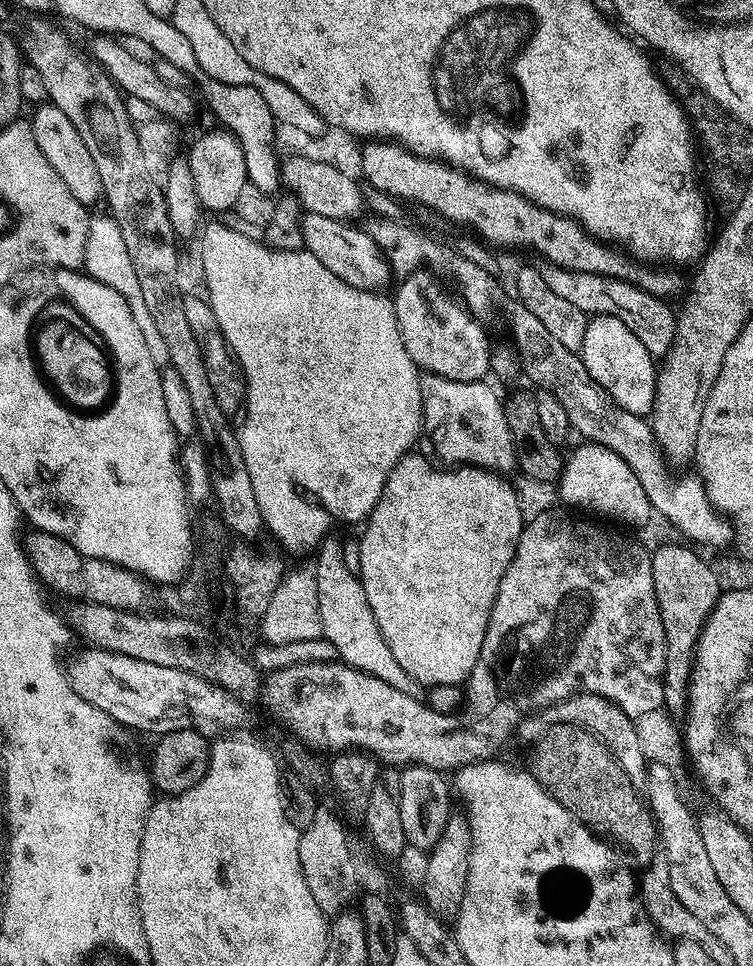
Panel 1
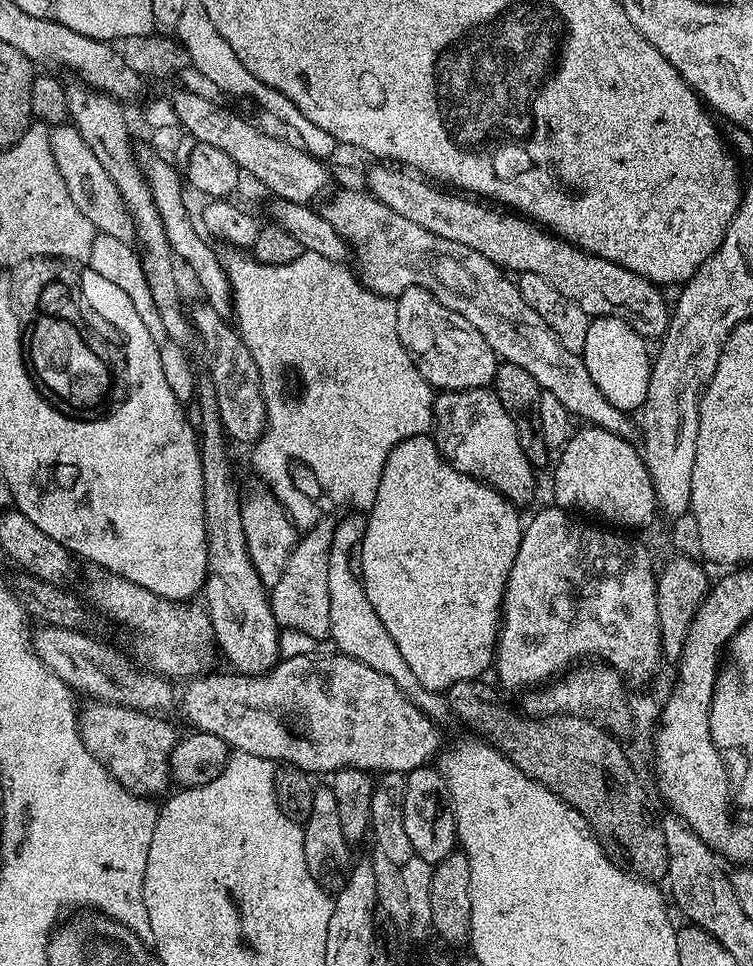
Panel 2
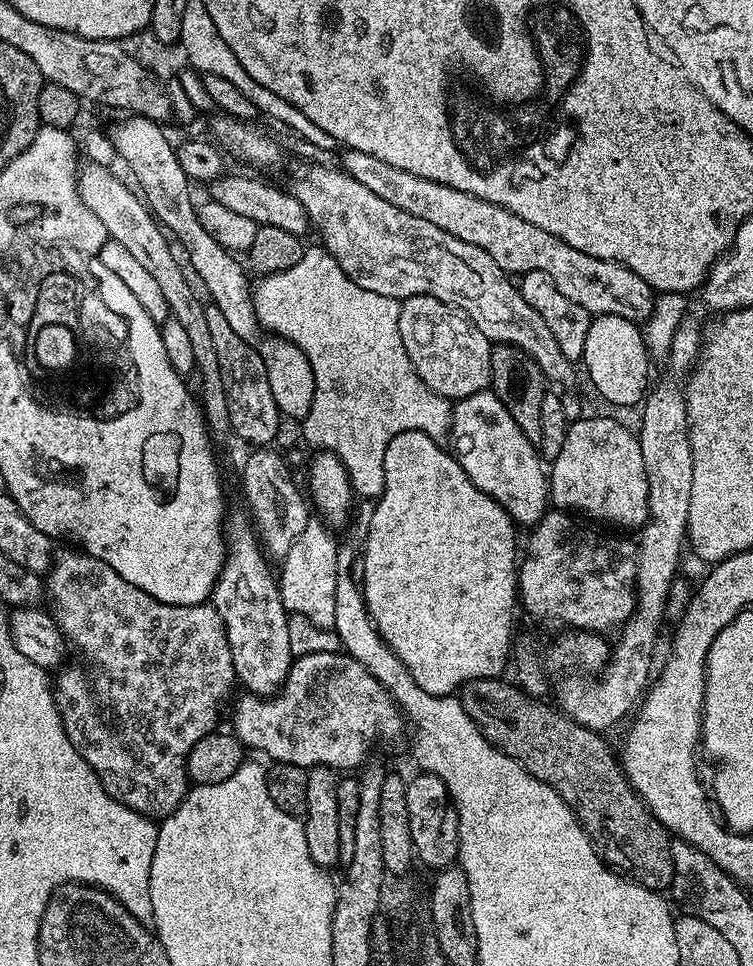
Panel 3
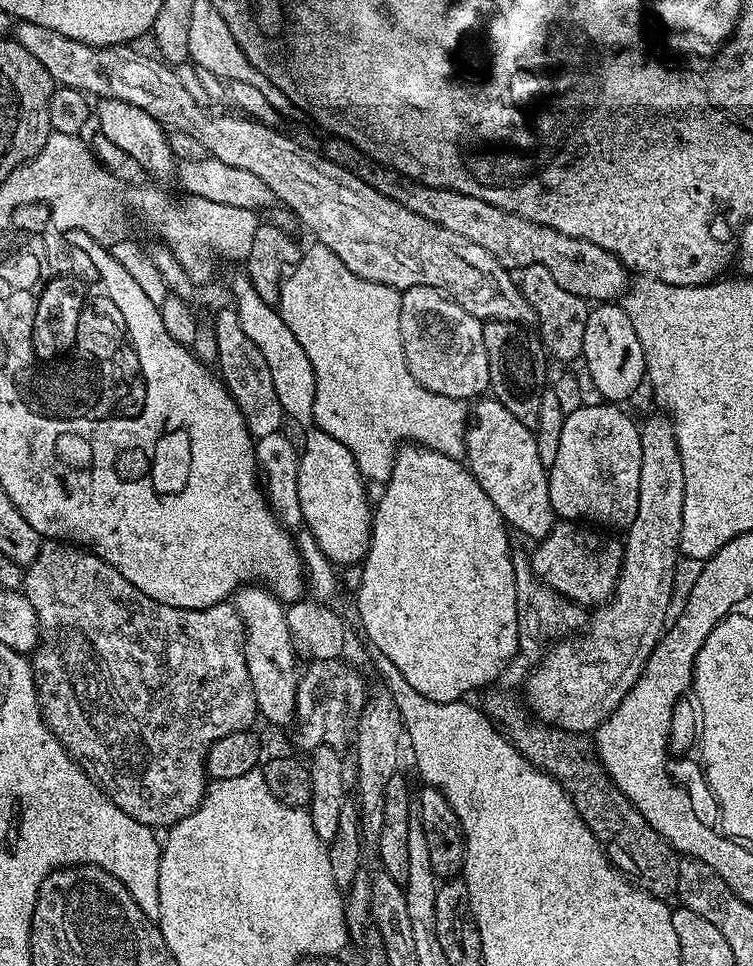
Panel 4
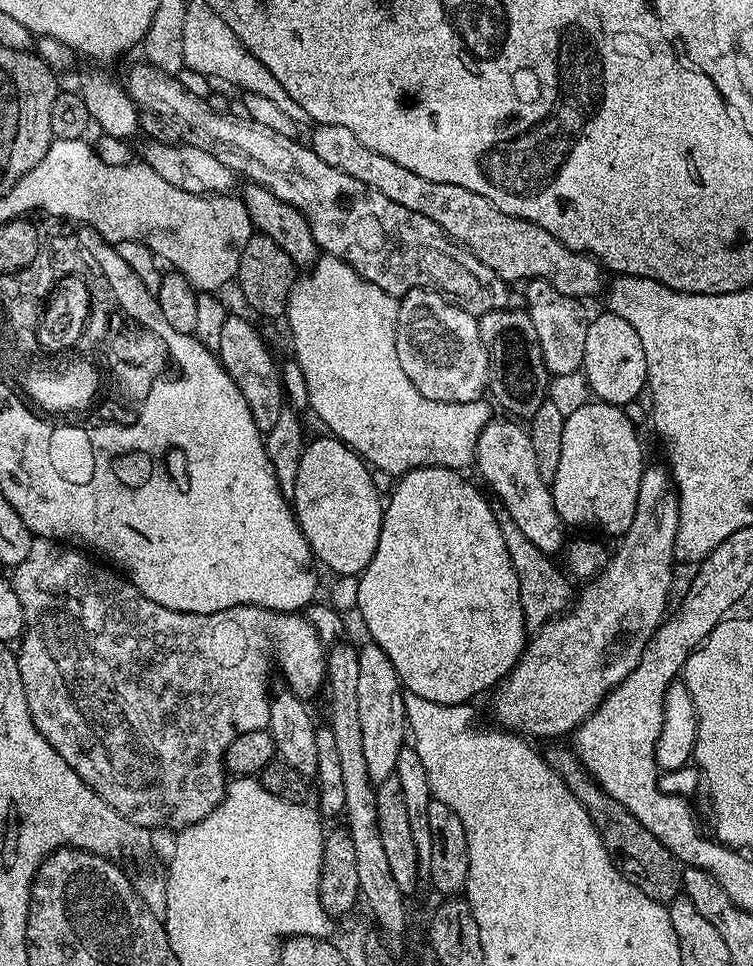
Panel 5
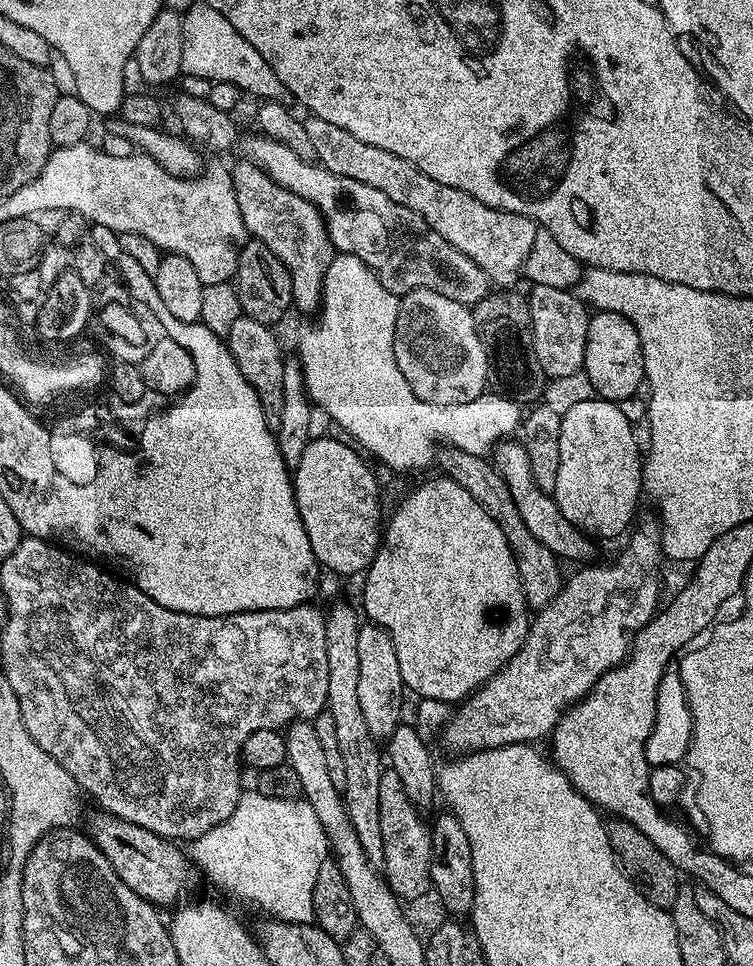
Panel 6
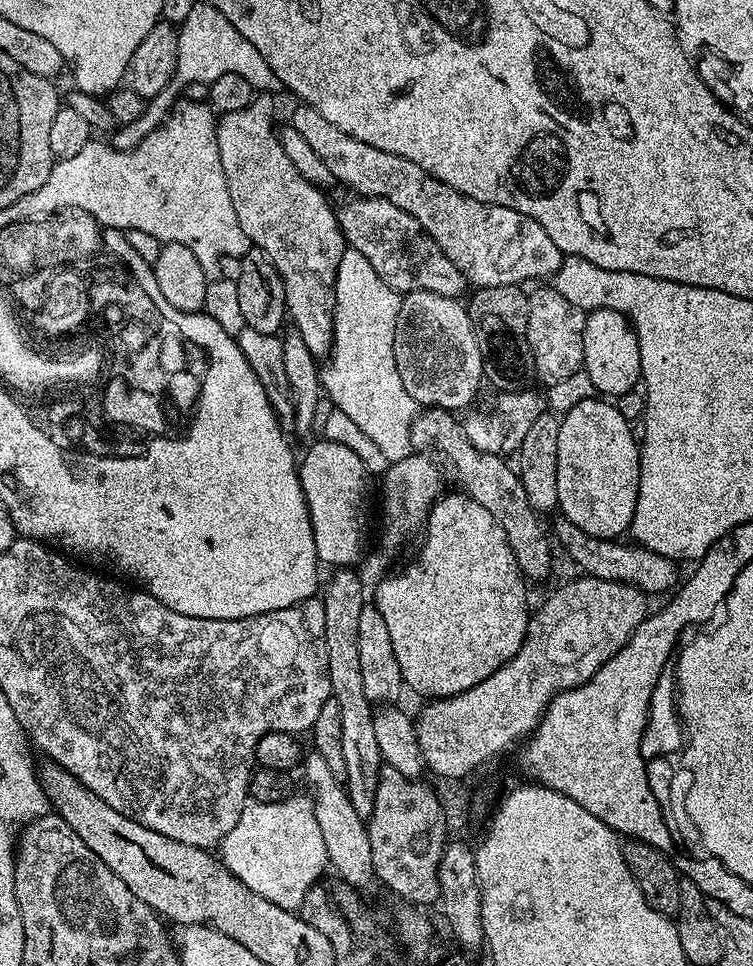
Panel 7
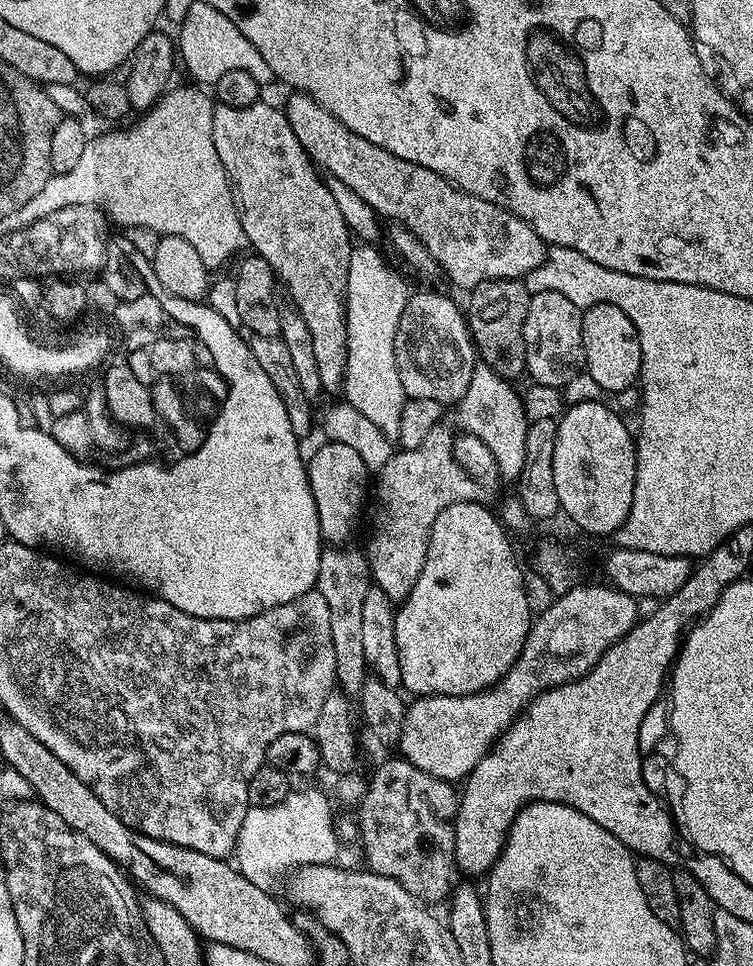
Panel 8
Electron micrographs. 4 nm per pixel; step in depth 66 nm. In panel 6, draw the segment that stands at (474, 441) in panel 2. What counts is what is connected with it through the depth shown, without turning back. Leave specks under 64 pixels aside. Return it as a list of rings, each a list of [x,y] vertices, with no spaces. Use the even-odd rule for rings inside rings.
[[[509,438],[500,441],[491,453],[490,460],[496,467],[496,472],[502,476],[502,481],[510,488],[510,495],[526,522],[527,529],[538,538],[542,545],[551,550],[561,561],[580,560],[576,562],[592,562],[596,556],[596,548],[591,539],[558,510],[555,499],[549,493],[538,490],[534,482],[534,474],[530,471],[530,457],[526,454],[523,443],[519,439]]]

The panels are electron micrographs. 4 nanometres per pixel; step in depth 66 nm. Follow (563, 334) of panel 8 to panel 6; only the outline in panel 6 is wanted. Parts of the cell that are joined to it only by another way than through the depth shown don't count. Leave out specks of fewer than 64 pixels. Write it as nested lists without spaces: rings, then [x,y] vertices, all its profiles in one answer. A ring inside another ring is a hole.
[[[532,284],[530,290],[532,293],[527,293],[526,299],[528,301],[528,309],[530,310],[530,318],[532,319],[532,337],[534,338],[534,354],[538,358],[538,366],[542,366],[545,377],[549,381],[564,380],[567,376],[572,376],[575,372],[579,373],[584,366],[584,359],[586,358],[586,330],[588,329],[588,317],[590,315],[589,309],[579,300],[575,291],[567,288],[559,288],[558,286],[542,286],[541,284]]]

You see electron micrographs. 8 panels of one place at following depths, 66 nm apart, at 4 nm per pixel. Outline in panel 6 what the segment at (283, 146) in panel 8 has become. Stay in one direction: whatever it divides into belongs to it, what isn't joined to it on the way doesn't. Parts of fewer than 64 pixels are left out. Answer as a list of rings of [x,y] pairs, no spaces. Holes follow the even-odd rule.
[[[256,164],[231,165],[232,185],[242,210],[242,222],[251,239],[262,242],[286,266],[290,274],[295,311],[315,313],[324,299],[326,270],[334,255],[332,240],[324,225],[324,216],[298,194],[283,188]]]

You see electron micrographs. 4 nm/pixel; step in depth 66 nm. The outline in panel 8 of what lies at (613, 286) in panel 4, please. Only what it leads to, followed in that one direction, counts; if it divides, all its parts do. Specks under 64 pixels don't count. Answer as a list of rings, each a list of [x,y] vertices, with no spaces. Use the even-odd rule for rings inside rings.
[[[297,91],[291,95],[288,105],[283,105],[282,111],[290,122],[290,130],[294,130],[294,135],[298,137],[298,142],[302,142],[312,163],[327,175],[338,178],[338,182],[346,182],[346,186],[350,186],[350,190],[354,190],[362,202],[375,210],[377,217],[389,216],[396,220],[392,222],[409,228],[424,243],[426,250],[430,250],[439,271],[445,272],[458,287],[470,290],[484,280],[519,280],[544,260],[544,239],[522,217],[499,208],[494,202],[486,202],[474,194],[464,192],[446,178],[434,174],[434,170],[426,170],[426,166],[406,162],[406,158],[398,158],[398,154],[390,154],[390,150],[382,150],[382,146],[366,142],[366,138],[354,134],[354,130],[342,126],[342,122],[338,122],[338,118],[327,112],[313,96]]]

